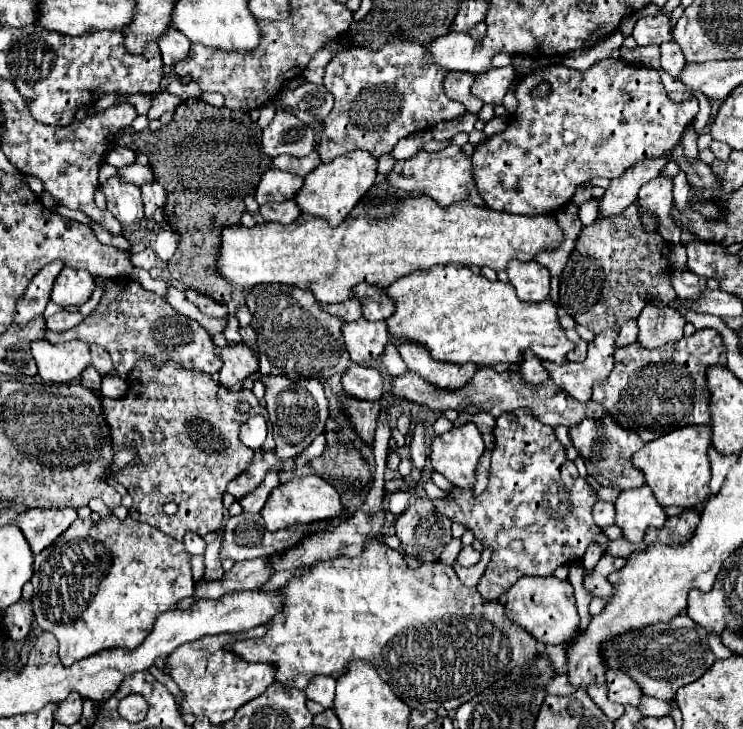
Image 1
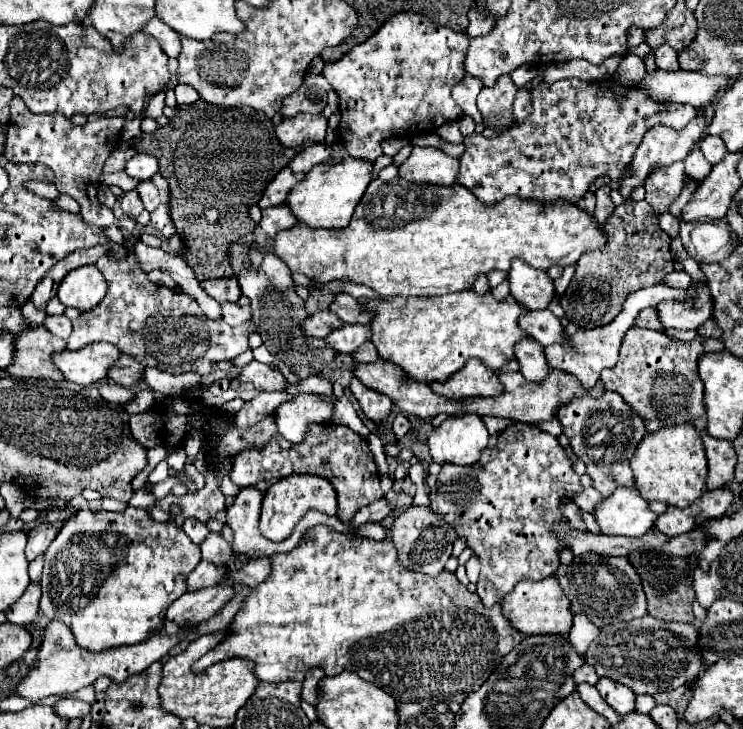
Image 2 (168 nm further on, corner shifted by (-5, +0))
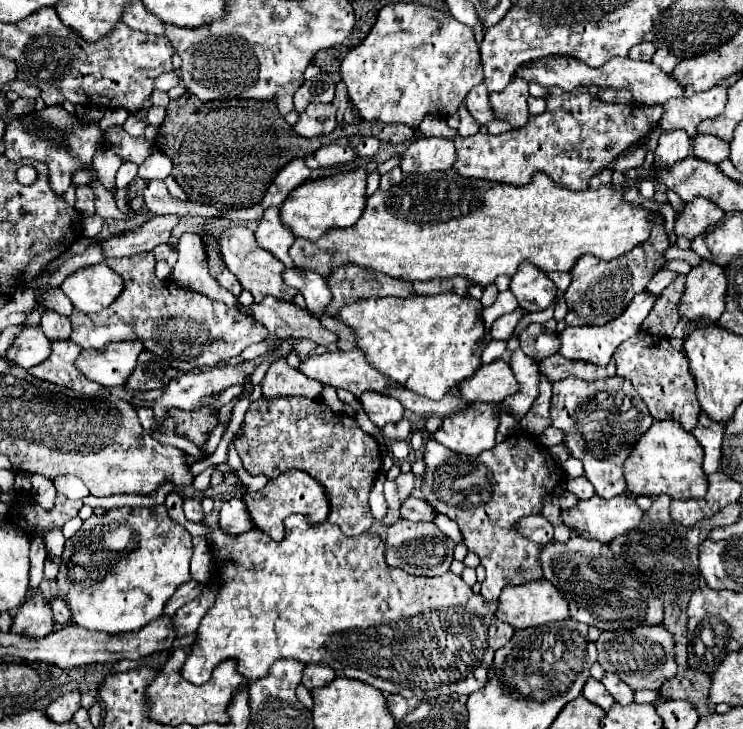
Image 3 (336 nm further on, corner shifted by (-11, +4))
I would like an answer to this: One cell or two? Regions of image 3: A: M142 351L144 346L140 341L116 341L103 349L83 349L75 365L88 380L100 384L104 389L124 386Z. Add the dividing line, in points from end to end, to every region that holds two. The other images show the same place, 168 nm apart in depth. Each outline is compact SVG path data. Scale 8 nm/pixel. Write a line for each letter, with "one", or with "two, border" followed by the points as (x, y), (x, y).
A: one

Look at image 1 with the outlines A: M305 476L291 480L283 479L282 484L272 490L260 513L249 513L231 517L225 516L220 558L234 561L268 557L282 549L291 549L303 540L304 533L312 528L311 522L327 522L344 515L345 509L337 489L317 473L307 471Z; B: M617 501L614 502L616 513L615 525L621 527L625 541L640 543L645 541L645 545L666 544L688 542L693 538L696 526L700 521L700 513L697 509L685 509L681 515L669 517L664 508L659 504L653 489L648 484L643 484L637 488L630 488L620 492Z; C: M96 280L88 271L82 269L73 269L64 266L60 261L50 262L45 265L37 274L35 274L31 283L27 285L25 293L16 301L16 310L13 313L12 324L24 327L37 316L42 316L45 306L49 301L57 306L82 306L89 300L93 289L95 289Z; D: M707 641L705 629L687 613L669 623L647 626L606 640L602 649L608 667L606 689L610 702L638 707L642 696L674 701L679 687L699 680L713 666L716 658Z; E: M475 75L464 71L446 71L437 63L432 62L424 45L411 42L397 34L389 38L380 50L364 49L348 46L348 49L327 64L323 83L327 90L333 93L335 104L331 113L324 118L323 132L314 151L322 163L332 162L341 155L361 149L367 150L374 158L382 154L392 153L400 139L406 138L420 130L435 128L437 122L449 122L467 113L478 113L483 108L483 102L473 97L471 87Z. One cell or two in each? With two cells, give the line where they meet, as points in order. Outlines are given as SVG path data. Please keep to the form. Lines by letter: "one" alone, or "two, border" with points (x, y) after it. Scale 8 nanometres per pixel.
A: two, border (260, 513), (260, 521), (271, 531), (297, 524), (309, 525)
B: two, border (670, 517), (660, 527), (649, 527), (645, 531), (644, 540)
C: two, border (64, 266), (53, 280), (49, 294), (50, 300)
D: two, border (608, 670), (622, 668), (637, 683), (644, 695)
E: two, border (446, 71), (443, 79), (444, 93), (451, 99), (459, 101), (467, 111)

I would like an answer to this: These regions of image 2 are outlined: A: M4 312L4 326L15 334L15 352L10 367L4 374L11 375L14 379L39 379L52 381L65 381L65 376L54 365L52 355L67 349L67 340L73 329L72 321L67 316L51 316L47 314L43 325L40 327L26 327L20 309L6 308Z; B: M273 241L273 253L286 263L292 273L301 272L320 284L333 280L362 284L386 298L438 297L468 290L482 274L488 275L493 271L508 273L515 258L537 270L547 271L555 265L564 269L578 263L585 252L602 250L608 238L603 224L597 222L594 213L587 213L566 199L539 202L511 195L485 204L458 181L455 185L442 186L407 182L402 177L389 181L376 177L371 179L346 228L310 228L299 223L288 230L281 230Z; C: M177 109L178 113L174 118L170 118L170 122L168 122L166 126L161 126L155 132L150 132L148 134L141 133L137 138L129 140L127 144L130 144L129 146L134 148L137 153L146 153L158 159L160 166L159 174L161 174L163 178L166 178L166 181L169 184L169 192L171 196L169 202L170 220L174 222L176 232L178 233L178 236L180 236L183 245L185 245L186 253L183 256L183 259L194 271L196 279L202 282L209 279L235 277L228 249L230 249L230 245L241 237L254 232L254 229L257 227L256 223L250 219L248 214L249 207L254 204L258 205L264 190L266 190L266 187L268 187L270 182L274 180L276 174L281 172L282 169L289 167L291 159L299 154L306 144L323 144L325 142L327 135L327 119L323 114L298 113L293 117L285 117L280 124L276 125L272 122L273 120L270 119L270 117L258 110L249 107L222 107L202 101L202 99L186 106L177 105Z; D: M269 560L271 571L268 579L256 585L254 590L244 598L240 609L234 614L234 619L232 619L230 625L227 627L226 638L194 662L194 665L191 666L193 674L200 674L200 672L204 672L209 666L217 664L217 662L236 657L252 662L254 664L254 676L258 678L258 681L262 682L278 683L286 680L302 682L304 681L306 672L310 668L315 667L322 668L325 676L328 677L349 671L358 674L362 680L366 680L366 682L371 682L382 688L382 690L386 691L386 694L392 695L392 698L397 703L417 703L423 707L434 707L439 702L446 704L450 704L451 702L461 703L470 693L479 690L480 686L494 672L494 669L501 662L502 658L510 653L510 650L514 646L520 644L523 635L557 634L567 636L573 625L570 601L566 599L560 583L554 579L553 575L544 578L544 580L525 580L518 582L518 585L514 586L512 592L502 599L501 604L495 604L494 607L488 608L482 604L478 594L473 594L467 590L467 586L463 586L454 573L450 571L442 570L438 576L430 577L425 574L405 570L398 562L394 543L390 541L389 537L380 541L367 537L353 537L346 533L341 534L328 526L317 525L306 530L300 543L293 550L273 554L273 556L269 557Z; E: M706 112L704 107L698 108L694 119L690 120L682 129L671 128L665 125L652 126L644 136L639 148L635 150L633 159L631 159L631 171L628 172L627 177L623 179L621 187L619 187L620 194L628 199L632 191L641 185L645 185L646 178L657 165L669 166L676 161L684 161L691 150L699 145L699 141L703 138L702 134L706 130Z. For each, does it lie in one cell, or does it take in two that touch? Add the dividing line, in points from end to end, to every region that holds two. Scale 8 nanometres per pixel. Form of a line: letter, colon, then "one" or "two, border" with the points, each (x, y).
A: two, border (42, 325), (55, 336), (61, 337), (66, 341)
B: one
C: two, border (275, 124), (274, 133), (284, 146), (292, 148), (302, 147)
D: two, border (501, 604), (501, 613), (523, 634)
E: one

